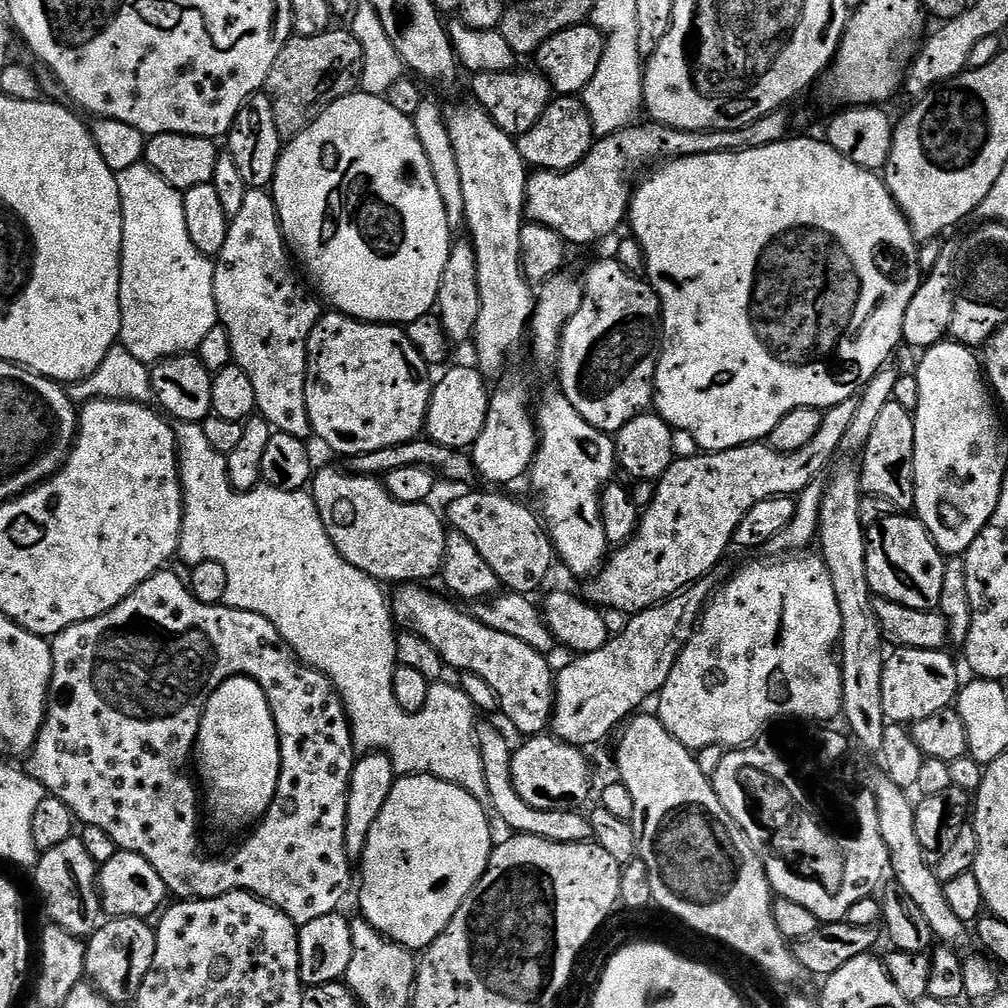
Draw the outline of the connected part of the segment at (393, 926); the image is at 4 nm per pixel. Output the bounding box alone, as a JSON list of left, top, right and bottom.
[358,776,494,950]

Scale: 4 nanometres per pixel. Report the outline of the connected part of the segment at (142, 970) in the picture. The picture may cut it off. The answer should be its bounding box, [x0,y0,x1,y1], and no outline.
[84,916,156,1006]

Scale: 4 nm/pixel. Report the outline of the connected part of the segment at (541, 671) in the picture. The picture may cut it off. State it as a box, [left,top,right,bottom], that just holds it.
[390,582,556,737]

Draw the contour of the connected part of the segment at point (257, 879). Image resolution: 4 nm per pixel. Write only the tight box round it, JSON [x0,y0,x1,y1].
[26,571,358,926]

